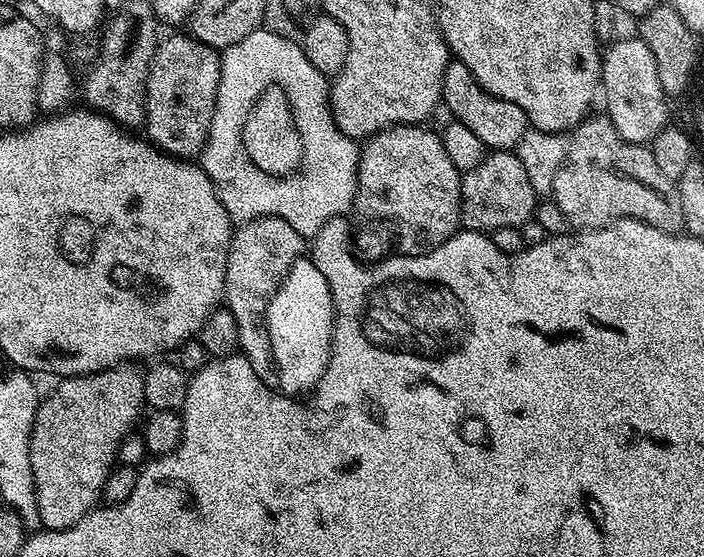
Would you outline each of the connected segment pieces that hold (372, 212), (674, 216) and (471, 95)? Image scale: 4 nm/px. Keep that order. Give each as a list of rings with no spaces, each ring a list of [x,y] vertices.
[[[406,124],[395,128],[385,128],[374,136],[369,136],[363,141],[358,162],[358,182],[356,183],[356,197],[352,203],[352,212],[356,216],[354,220],[354,248],[365,261],[375,262],[386,260],[389,256],[421,256],[424,252],[433,252],[438,246],[442,246],[450,237],[456,235],[461,227],[460,223],[460,178],[462,173],[456,169],[454,162],[450,162],[446,154],[446,146],[439,135],[436,136],[428,129],[428,126]]]
[[[604,114],[585,116],[572,129],[567,139],[568,149],[557,173],[554,174],[550,198],[560,207],[562,214],[566,214],[573,229],[595,230],[605,228],[614,220],[641,220],[654,226],[654,230],[662,230],[666,234],[679,236],[685,231],[677,181],[657,165],[651,147],[626,142],[626,138],[622,138],[618,130],[614,130],[614,126]]]
[[[455,58],[449,59],[446,74],[442,78],[442,104],[452,111],[451,119],[455,123],[467,126],[477,138],[482,138],[485,149],[498,152],[516,150],[530,125],[522,106],[514,106],[514,102],[506,102],[494,94],[490,94],[470,74],[470,70]]]

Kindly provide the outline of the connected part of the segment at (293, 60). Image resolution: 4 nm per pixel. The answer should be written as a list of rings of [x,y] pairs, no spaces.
[[[259,28],[221,55],[216,100],[294,100],[282,82],[318,82],[323,76],[310,65],[295,39]]]

